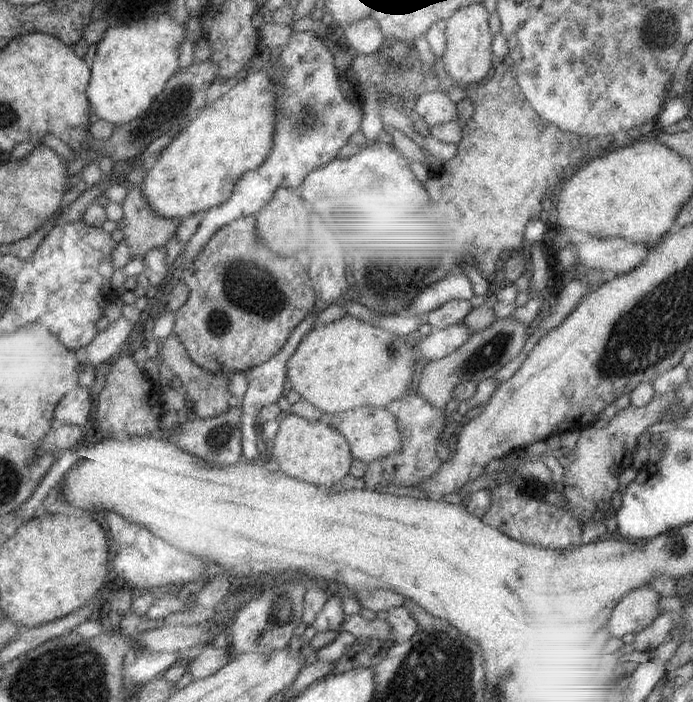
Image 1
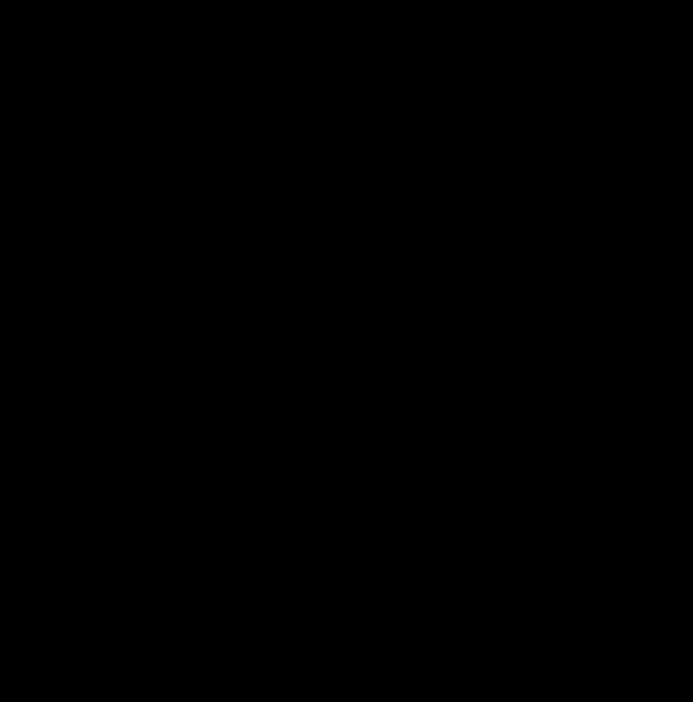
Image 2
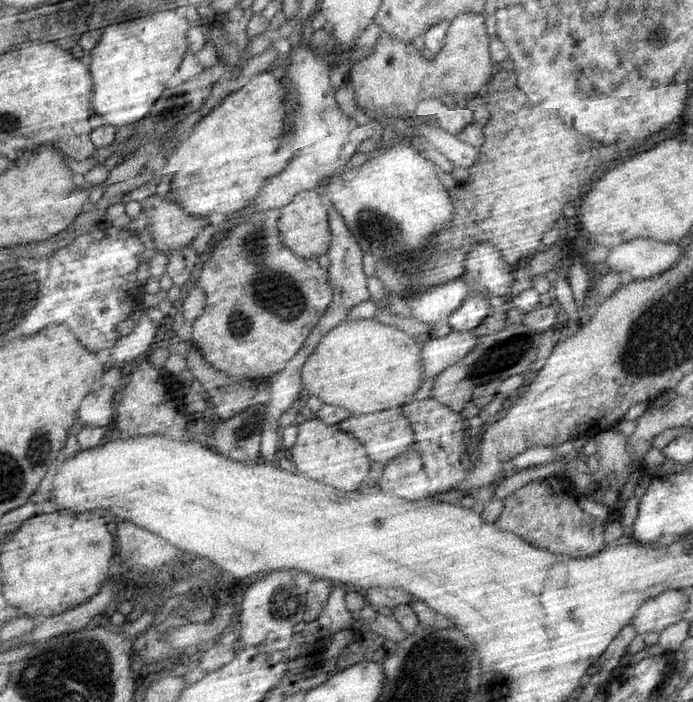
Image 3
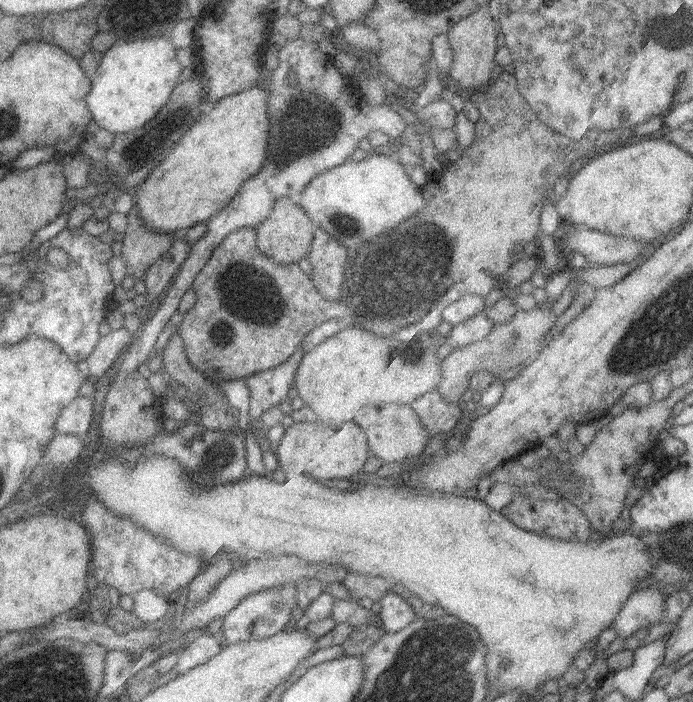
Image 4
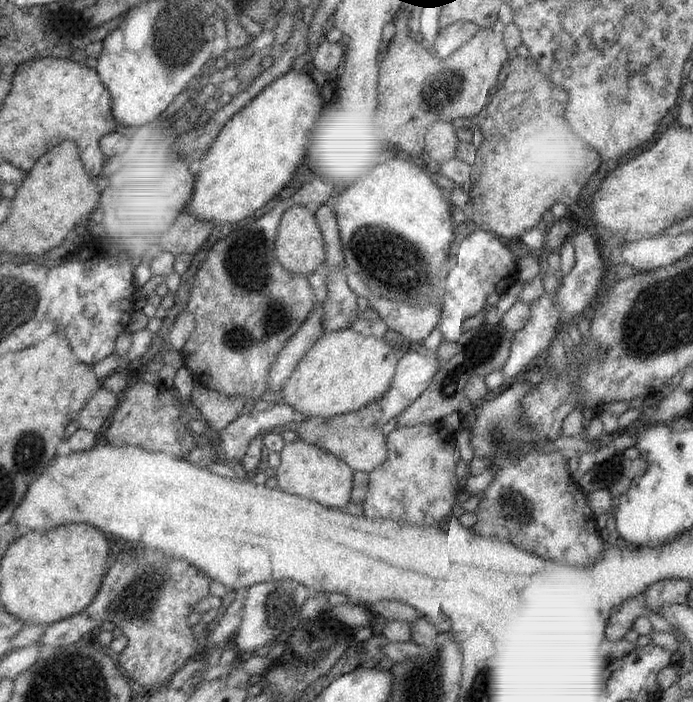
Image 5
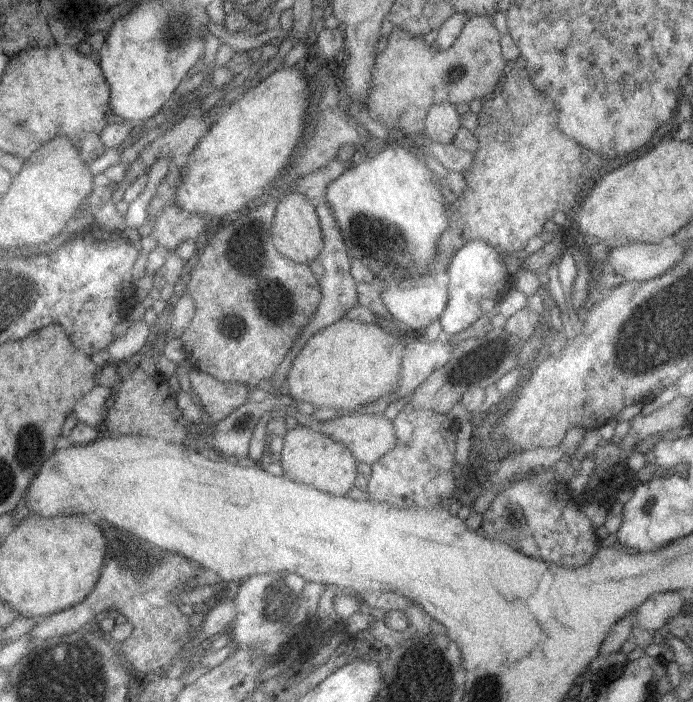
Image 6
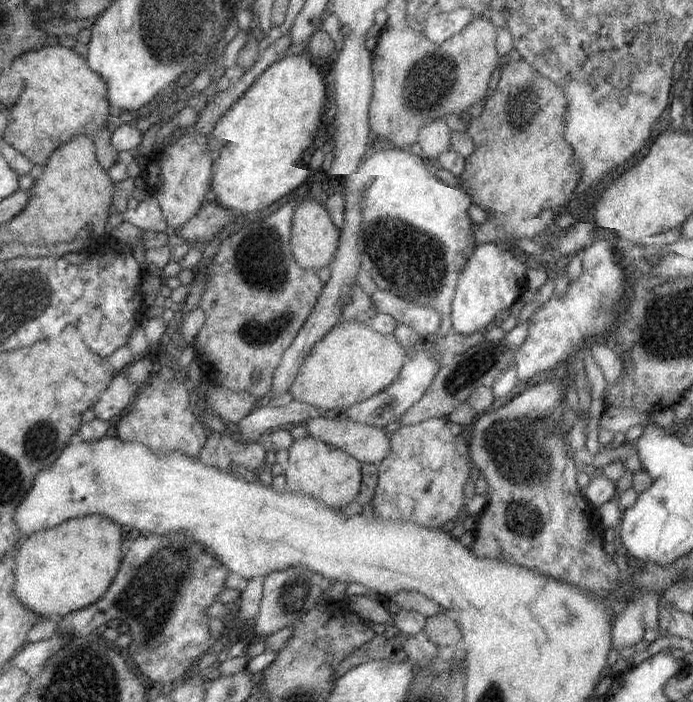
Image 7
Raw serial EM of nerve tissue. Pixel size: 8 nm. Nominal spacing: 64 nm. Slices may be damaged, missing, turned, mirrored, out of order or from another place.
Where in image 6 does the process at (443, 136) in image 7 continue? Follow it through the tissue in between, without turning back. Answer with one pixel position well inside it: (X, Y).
(442, 122)

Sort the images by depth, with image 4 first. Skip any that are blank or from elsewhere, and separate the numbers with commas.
4, 1, 3, 6, 5, 7

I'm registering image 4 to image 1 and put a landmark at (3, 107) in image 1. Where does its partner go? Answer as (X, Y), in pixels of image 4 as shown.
(7, 117)

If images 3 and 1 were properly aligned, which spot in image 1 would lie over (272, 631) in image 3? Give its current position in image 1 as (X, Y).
(270, 636)

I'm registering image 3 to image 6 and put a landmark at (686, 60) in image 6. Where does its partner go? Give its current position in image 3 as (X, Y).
(675, 62)

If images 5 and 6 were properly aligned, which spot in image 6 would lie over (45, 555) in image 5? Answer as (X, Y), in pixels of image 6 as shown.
(46, 545)

